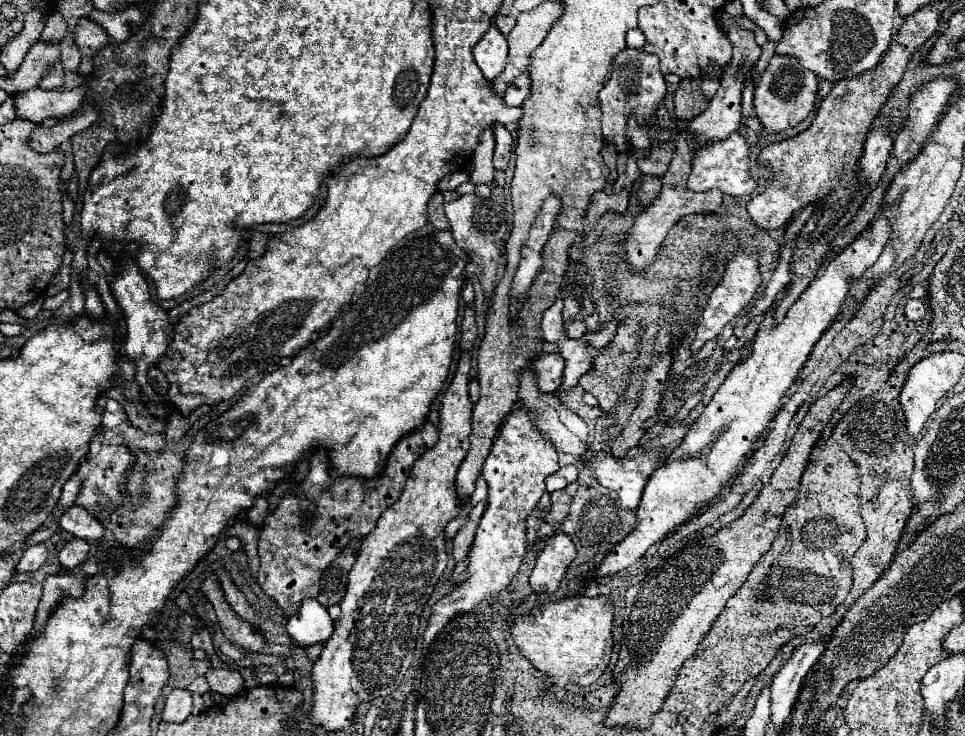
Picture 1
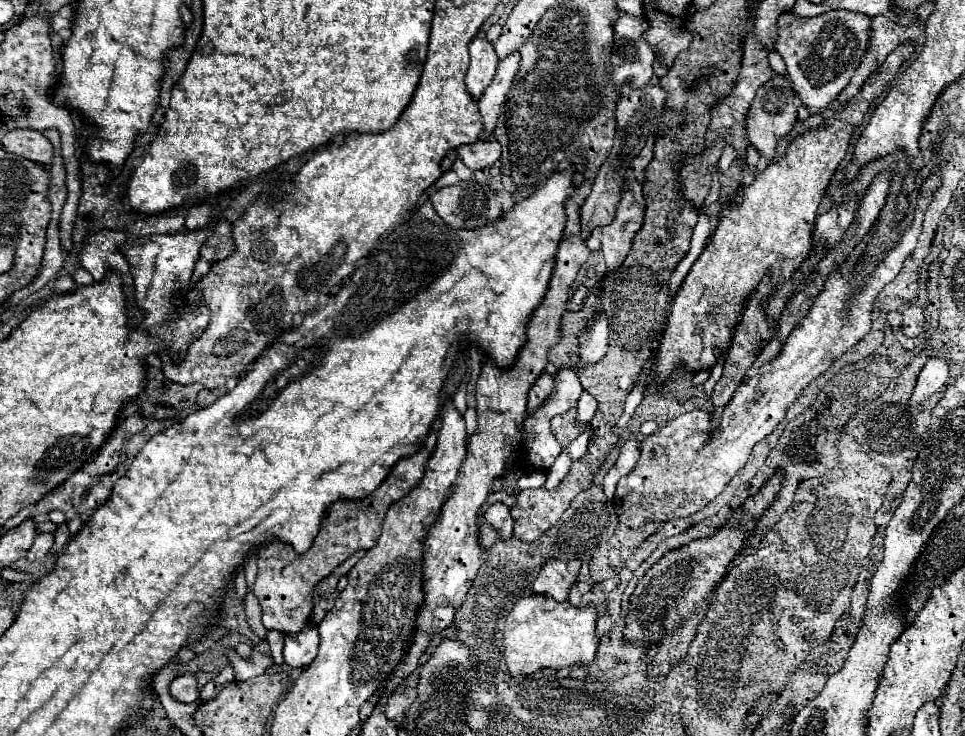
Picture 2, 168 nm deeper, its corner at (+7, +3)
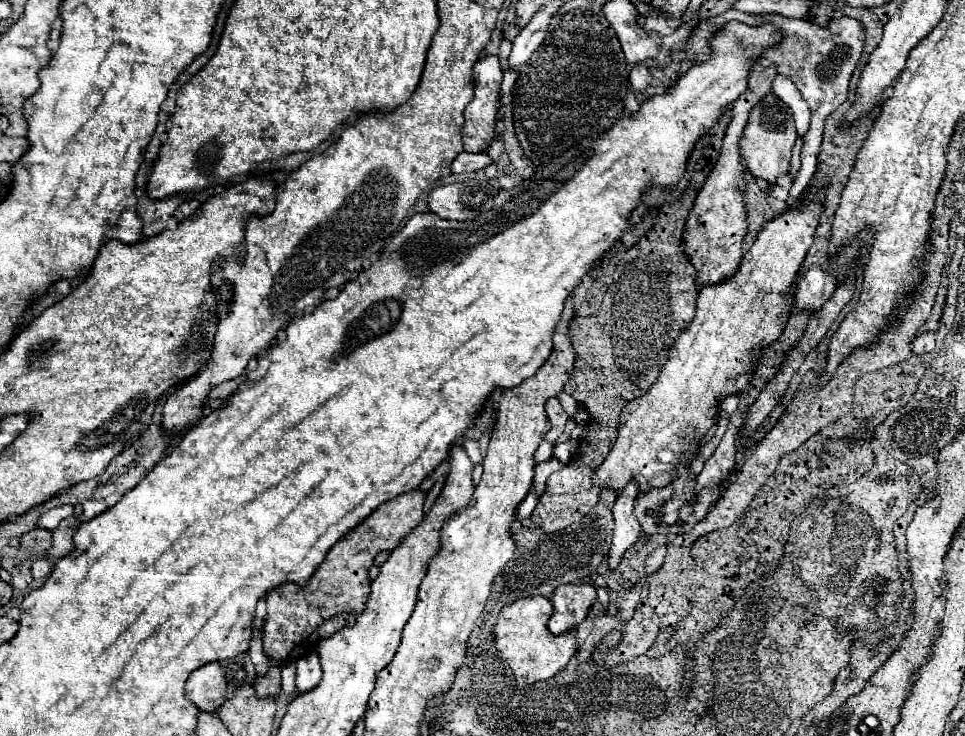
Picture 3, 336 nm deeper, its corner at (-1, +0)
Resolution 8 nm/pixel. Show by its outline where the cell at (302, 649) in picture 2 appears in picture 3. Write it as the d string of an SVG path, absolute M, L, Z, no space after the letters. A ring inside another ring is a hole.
M315 652L299 658L297 662L297 692L313 690L321 682L321 664Z

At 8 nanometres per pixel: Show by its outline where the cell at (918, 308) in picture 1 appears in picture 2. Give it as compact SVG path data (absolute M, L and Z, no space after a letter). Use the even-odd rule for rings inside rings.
M911 305L903 311L903 325L901 325L901 331L907 335L907 337L915 337L923 331L923 323L925 323L925 317L923 317L923 309L917 307L917 305Z

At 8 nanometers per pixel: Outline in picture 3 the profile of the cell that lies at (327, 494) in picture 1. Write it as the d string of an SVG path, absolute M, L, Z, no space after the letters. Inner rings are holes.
M421 490L407 492L391 502L381 504L363 524L359 524L349 536L345 536L339 544L335 544L325 562L313 574L307 586L283 584L283 588L271 590L267 594L267 620L263 628L263 650L277 664L285 664L289 660L303 658L311 654L317 646L317 628L343 612L359 614L365 610L367 596L371 590L369 568L373 566L373 558L383 550L393 550L399 546L407 534L423 520L423 502L425 494Z

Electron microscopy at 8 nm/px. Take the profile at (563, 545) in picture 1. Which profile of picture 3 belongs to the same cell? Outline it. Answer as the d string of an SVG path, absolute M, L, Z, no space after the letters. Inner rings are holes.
M587 580L575 584L563 584L553 592L553 616L547 624L549 632L559 636L569 630L577 630L579 624L589 616L591 606L595 604L597 592Z

